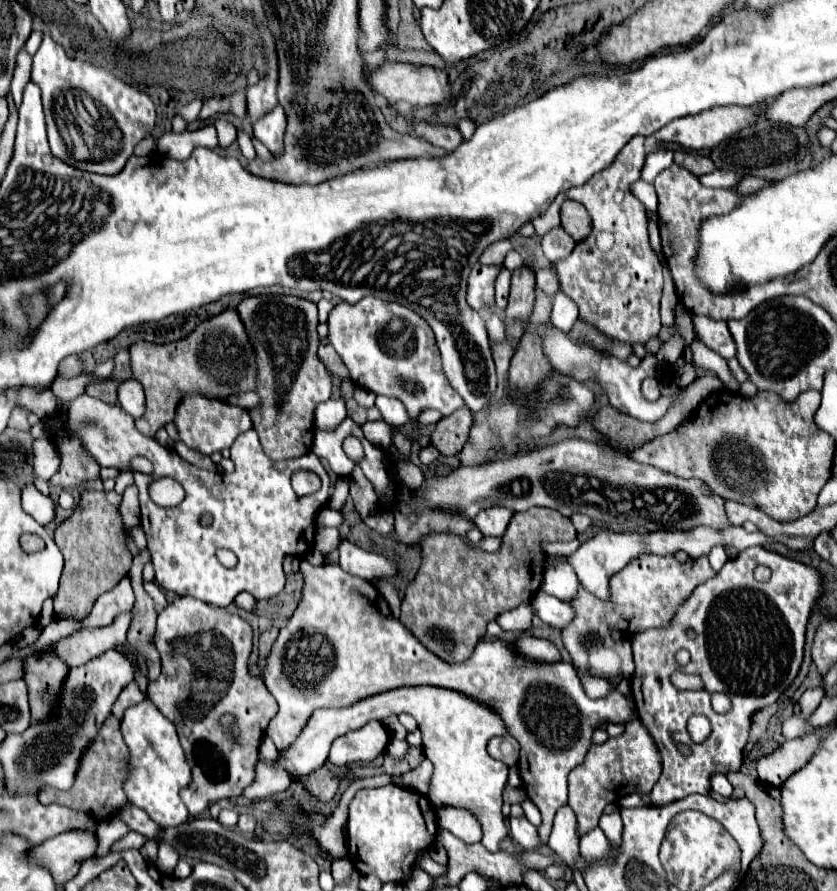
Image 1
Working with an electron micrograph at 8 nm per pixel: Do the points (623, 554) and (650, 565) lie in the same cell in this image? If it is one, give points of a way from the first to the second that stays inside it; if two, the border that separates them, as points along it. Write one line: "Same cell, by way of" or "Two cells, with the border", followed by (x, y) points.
Two cells, with the border (580, 583), (596, 597), (607, 598), (612, 576), (622, 572), (633, 560), (640, 558), (642, 555), (674, 555)

